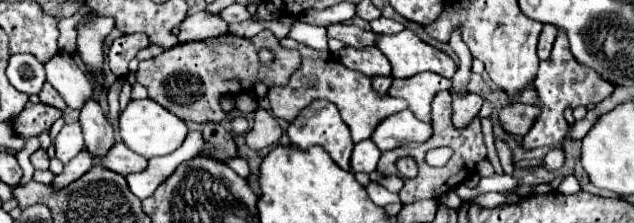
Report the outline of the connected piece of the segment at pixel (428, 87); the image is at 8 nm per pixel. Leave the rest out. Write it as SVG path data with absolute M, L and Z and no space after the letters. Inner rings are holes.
M420 73L418 77L410 77L410 81L398 81L394 79L390 87L392 97L406 99L410 105L410 111L424 123L430 123L432 119L432 99L440 91L450 91L452 83L444 77L438 77L436 73Z

